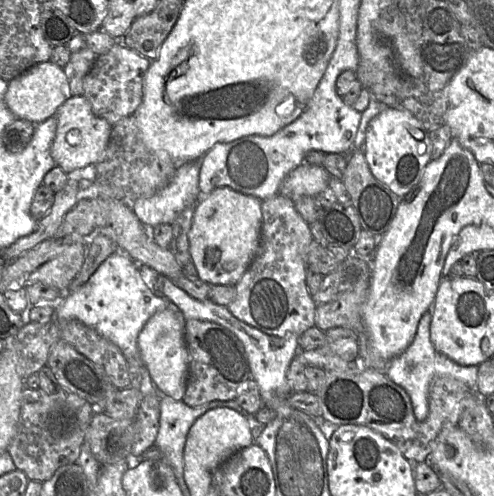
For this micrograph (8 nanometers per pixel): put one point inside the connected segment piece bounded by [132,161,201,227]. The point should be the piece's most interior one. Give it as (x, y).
(163, 207)

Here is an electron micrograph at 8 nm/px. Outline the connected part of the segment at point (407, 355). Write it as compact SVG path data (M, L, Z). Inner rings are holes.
M432 307L421 316L413 341L401 354L390 360L386 370L389 379L408 393L413 414L418 421L425 420L428 415L429 384L434 376L450 376L472 390L476 390L477 385L478 366L462 366L435 349L430 340L431 317Z

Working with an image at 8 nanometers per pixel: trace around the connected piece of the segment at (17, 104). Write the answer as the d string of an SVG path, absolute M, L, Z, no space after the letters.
M51 61L36 64L21 75L8 81L4 101L18 118L38 124L54 116L59 107L70 97L68 78L63 68Z

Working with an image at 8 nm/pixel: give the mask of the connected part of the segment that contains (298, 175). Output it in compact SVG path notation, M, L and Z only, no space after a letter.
M303 162L286 176L279 193L292 200L299 196L317 197L328 186L330 178L322 166Z

